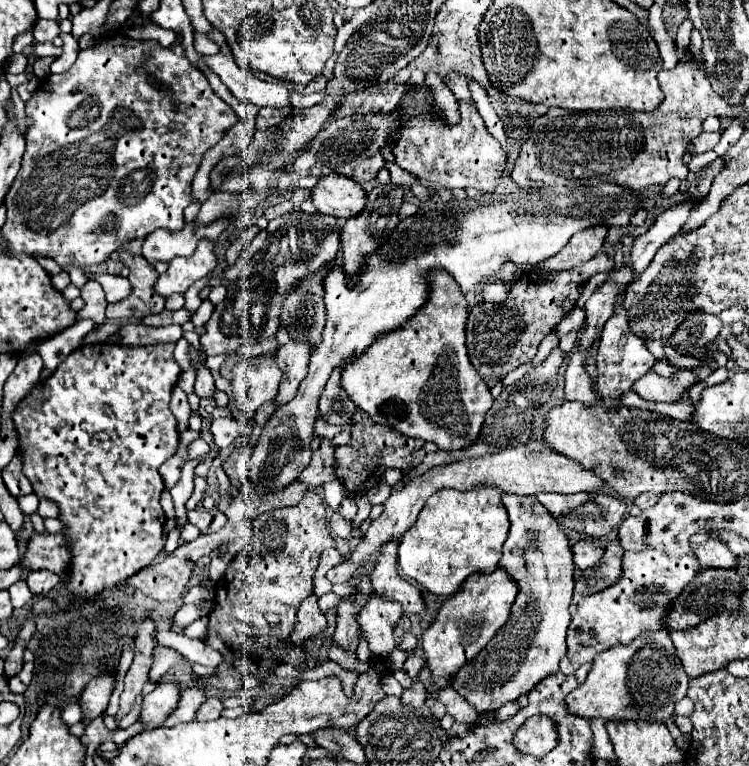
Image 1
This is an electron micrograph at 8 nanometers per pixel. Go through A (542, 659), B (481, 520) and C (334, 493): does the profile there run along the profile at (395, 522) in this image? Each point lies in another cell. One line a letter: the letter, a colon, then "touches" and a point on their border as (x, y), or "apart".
A: touches (519, 494)
B: touches (447, 488)
C: apart

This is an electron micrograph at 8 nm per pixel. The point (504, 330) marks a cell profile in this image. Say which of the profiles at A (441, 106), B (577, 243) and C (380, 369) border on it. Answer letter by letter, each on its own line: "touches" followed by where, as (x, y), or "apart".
A: apart
B: touches (569, 268)
C: touches (468, 357)

